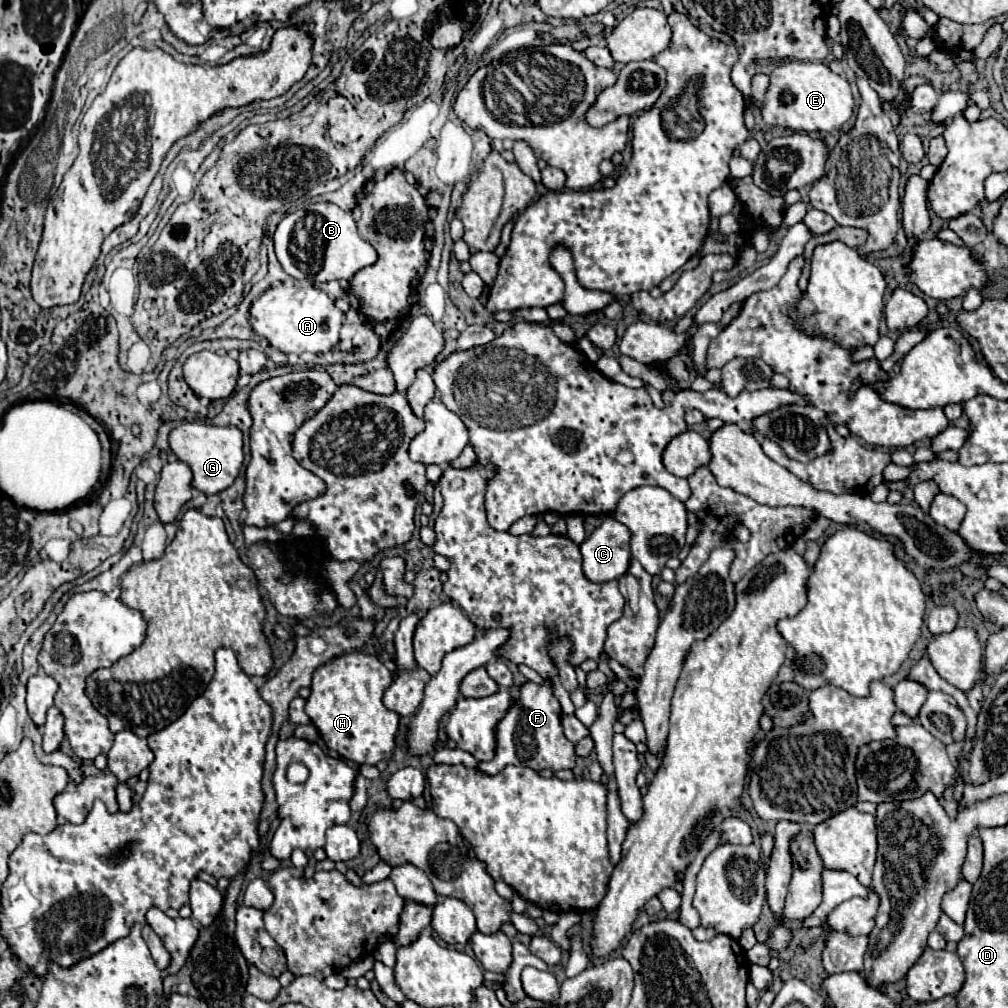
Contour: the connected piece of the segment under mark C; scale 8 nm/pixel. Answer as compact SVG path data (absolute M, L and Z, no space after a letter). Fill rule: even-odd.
M606 517L580 545L582 569L592 583L620 579L630 563L630 531L620 521Z

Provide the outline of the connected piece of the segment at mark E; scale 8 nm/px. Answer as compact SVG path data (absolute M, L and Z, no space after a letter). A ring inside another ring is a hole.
M790 61L776 67L770 75L770 87L760 107L762 119L768 125L778 125L792 131L832 131L842 127L854 109L854 97L846 77L840 77L824 63Z

